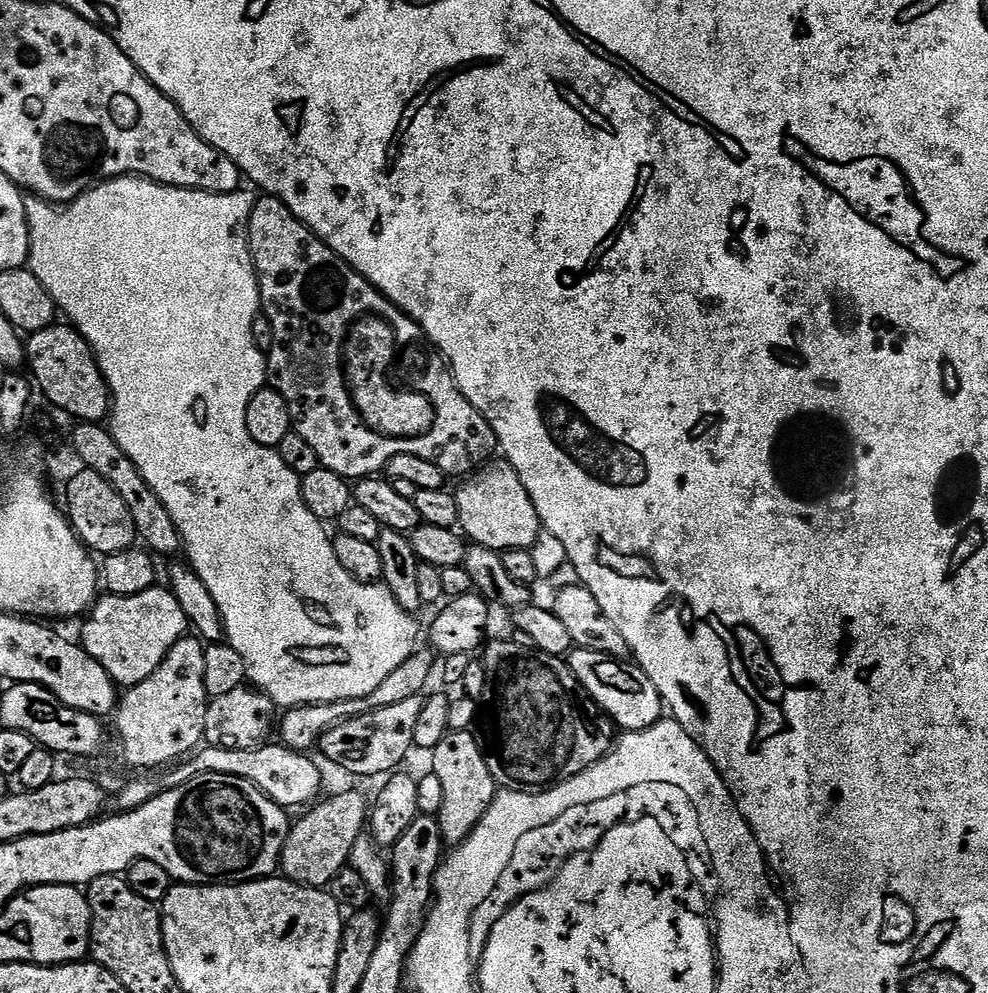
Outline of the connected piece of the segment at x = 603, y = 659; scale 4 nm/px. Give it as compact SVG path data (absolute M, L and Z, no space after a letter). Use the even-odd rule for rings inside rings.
M573 647L566 659L569 670L576 676L588 699L612 721L617 729L624 732L641 732L657 724L665 715L664 701L661 700L654 682L650 682L650 678L642 671L639 664L578 647Z

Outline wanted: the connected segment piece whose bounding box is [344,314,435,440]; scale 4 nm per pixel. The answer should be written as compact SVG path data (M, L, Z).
M375 314L357 320L344 340L344 379L366 426L381 432L383 436L409 440L429 432L435 420L435 410L427 395L421 391L411 392L408 388L392 385L392 359L396 351L396 333L385 320Z

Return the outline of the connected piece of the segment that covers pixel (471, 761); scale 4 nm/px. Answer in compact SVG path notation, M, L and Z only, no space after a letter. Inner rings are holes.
M475 731L448 732L438 746L431 749L431 775L442 782L442 810L438 817L445 845L463 844L464 839L476 829L478 822L490 810L498 785L486 766L486 758L476 741Z

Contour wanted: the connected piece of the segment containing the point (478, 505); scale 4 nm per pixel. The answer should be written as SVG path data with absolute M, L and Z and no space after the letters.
M493 458L461 484L464 485L454 492L460 515L459 527L472 544L497 550L531 549L542 531L540 516L512 464L503 458Z

